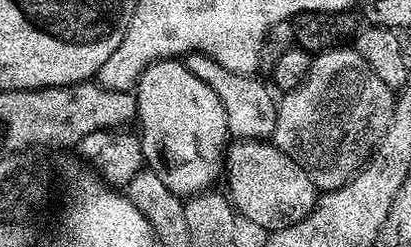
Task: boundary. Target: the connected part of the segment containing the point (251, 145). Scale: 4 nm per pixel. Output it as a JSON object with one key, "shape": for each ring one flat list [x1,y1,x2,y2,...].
{"shape":[[265,139,234,140,225,151,223,177,229,180,227,196,233,208,244,220,246,217,264,231,299,223,299,219,313,210,319,196,319,190,315,183,311,183,307,171,303,171,291,155,283,155,283,151]]}

